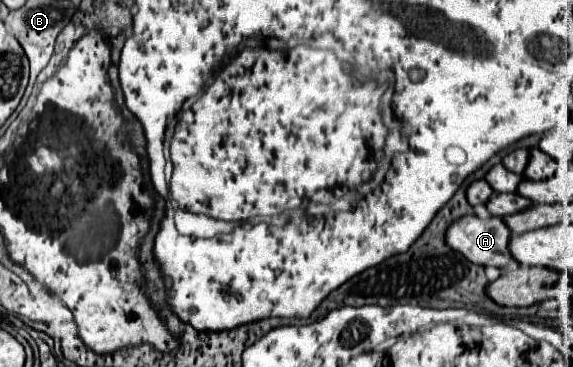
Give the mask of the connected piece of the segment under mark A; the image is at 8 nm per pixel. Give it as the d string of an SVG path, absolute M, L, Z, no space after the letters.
M464 216L460 220L456 220L448 232L446 232L446 242L448 246L452 246L452 250L460 252L462 256L466 256L470 262L480 264L480 266L496 266L496 268L510 268L510 266L518 266L518 262L512 258L510 250L508 250L508 242L510 242L510 230L506 226L506 222L502 218L488 218L482 220L478 216Z

